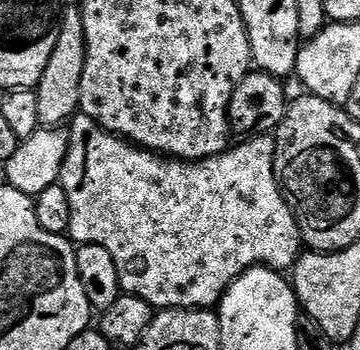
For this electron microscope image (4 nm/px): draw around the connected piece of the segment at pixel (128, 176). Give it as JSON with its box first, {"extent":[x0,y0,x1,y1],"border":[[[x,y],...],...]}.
{"extent":[58,114,302,310],"border":[[[83,114],[72,117],[67,133],[68,149],[58,181],[66,190],[66,198],[70,198],[70,226],[67,235],[77,245],[97,244],[110,253],[110,258],[114,258],[114,266],[118,266],[121,293],[142,298],[153,310],[170,308],[212,310],[219,305],[227,288],[248,269],[263,266],[277,270],[291,270],[296,267],[296,261],[302,255],[300,227],[296,221],[296,215],[292,212],[292,207],[280,193],[280,187],[276,181],[274,174],[276,142],[271,135],[253,135],[251,138],[245,139],[248,140],[245,144],[240,144],[237,148],[236,145],[230,146],[222,154],[205,160],[173,160],[155,152],[149,152],[147,148],[138,148],[136,145],[128,143],[127,140],[120,139],[119,136],[113,136],[111,132],[105,132],[98,122],[94,122],[94,118]]]}

